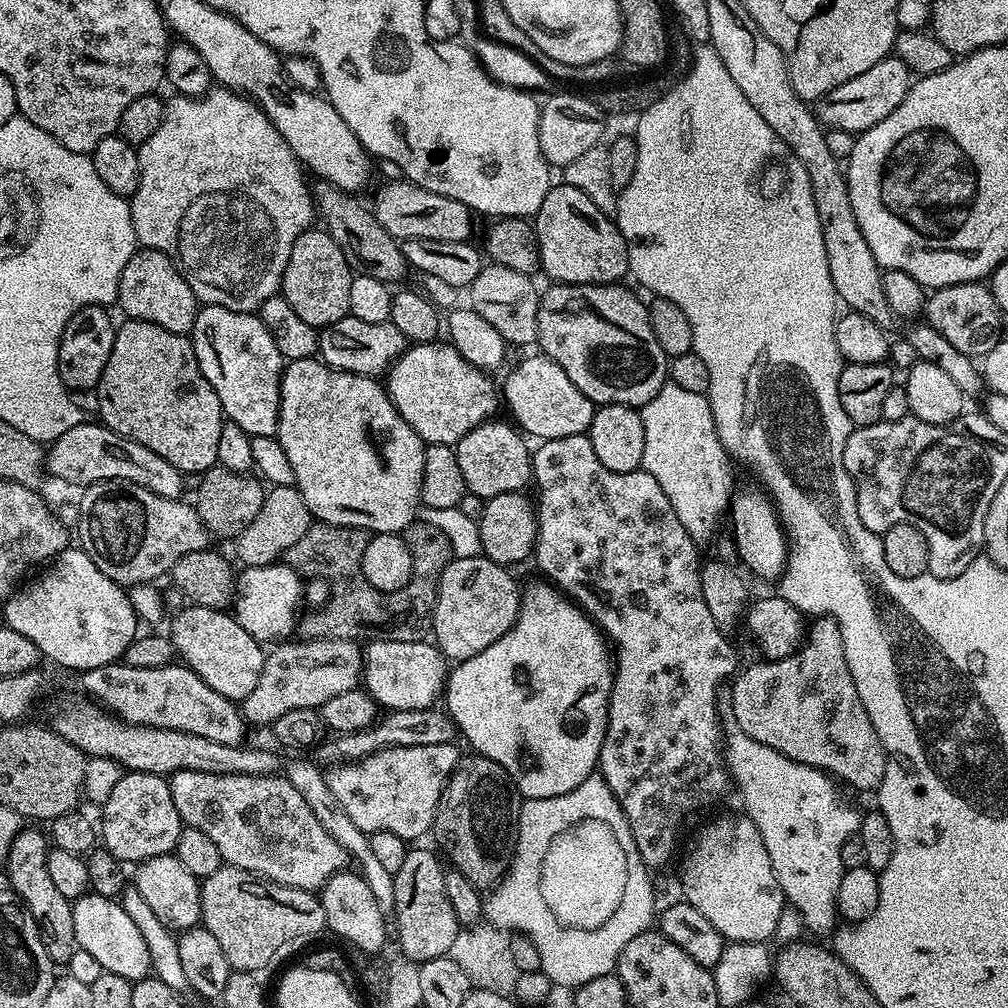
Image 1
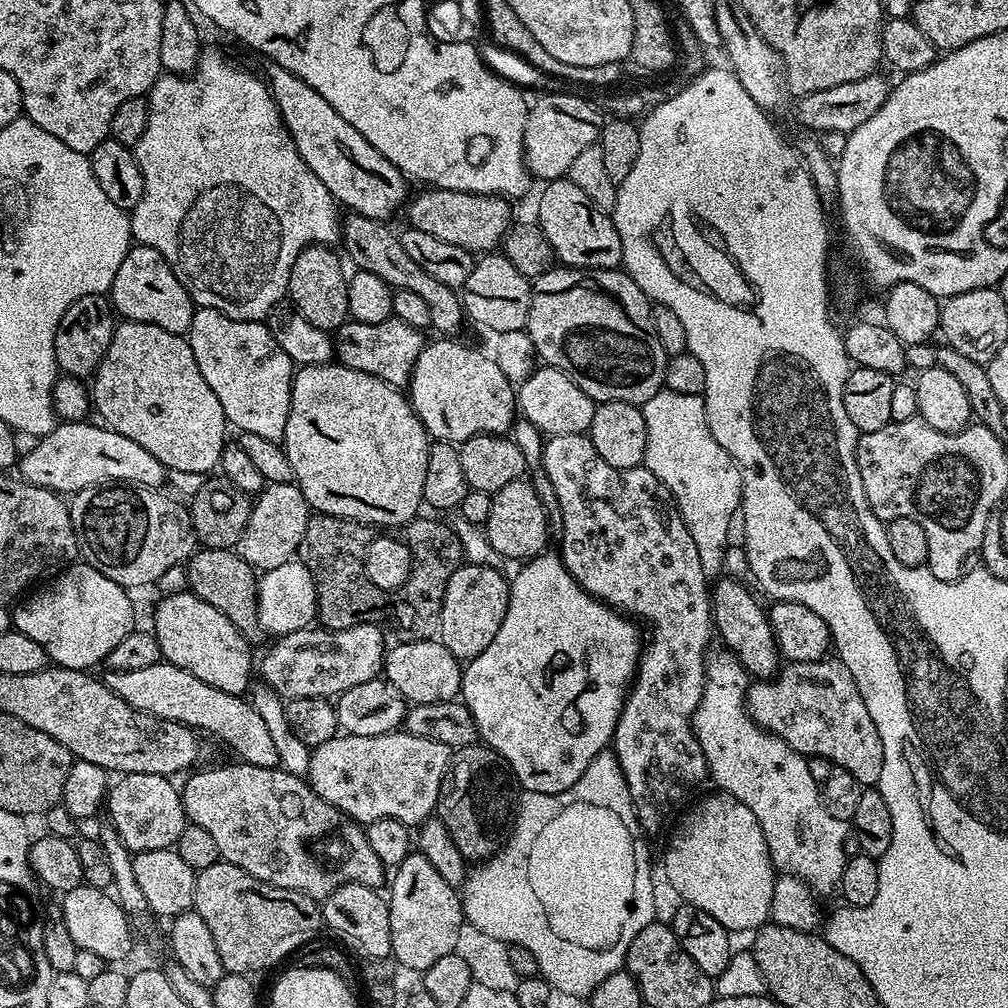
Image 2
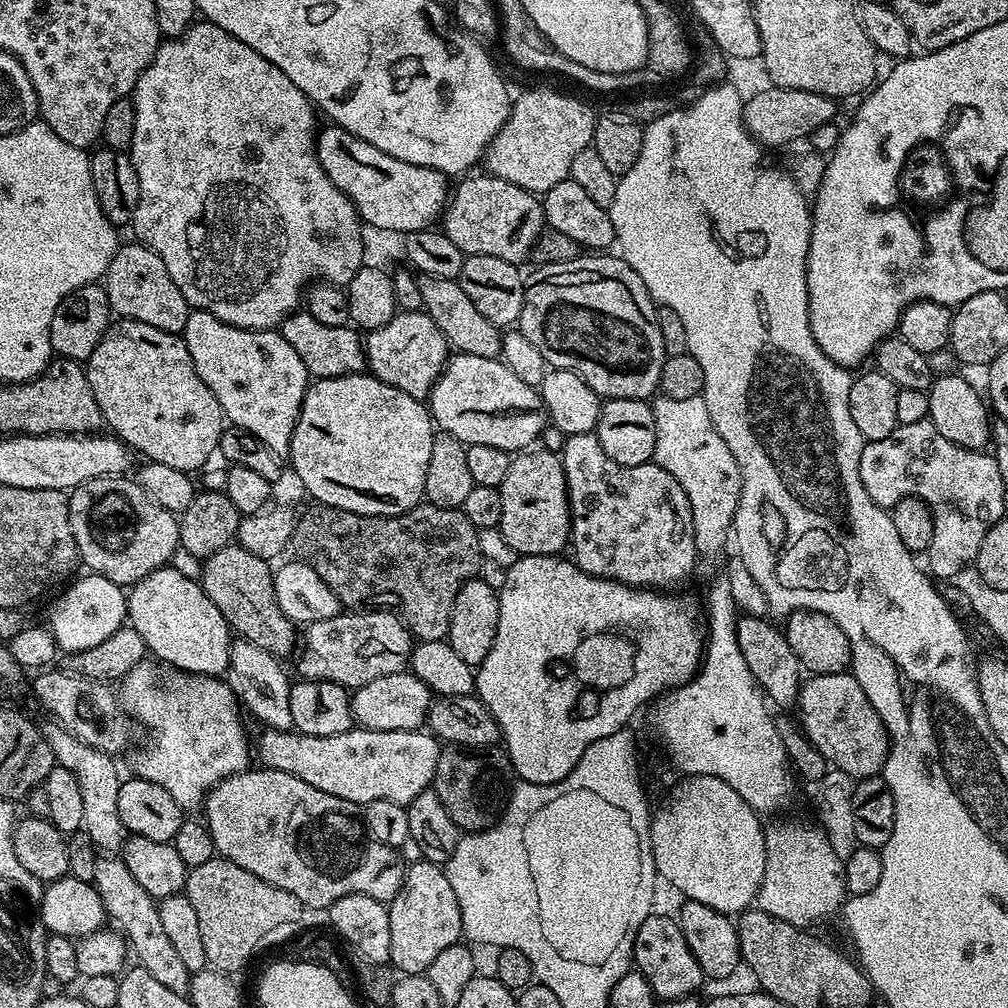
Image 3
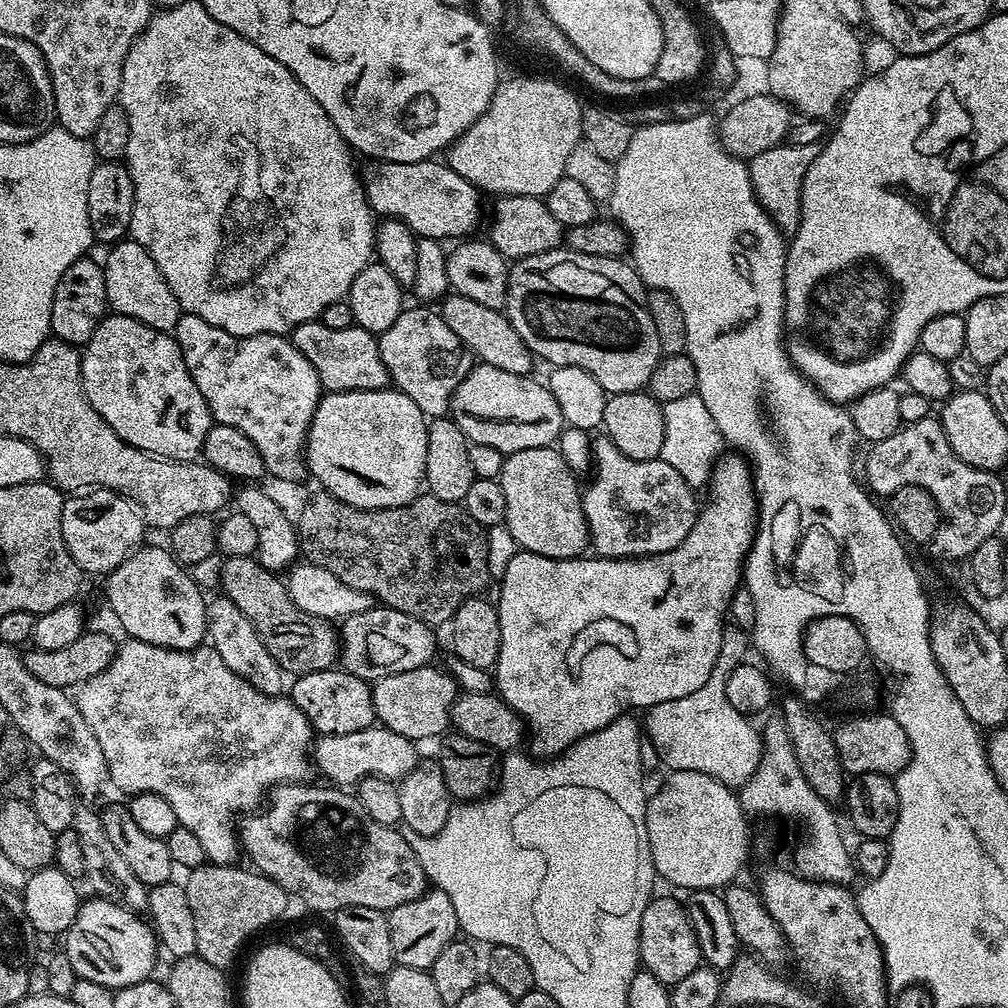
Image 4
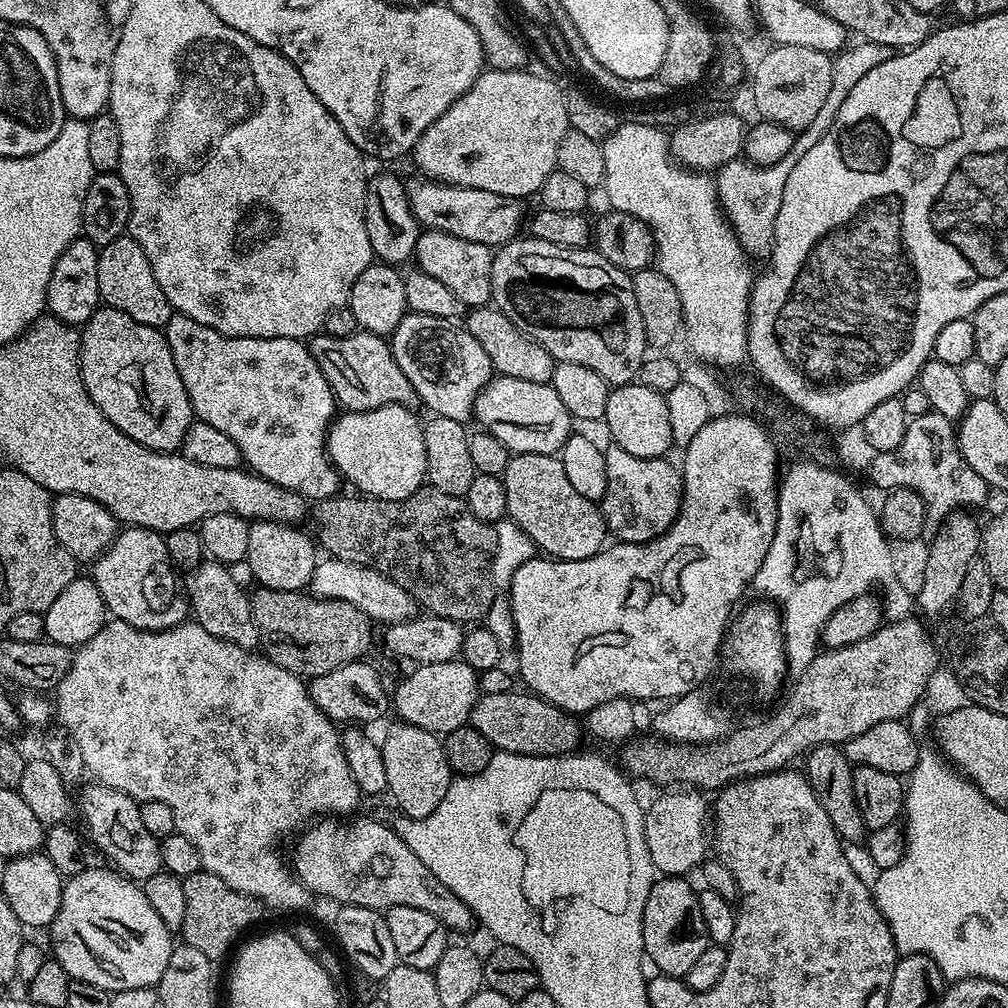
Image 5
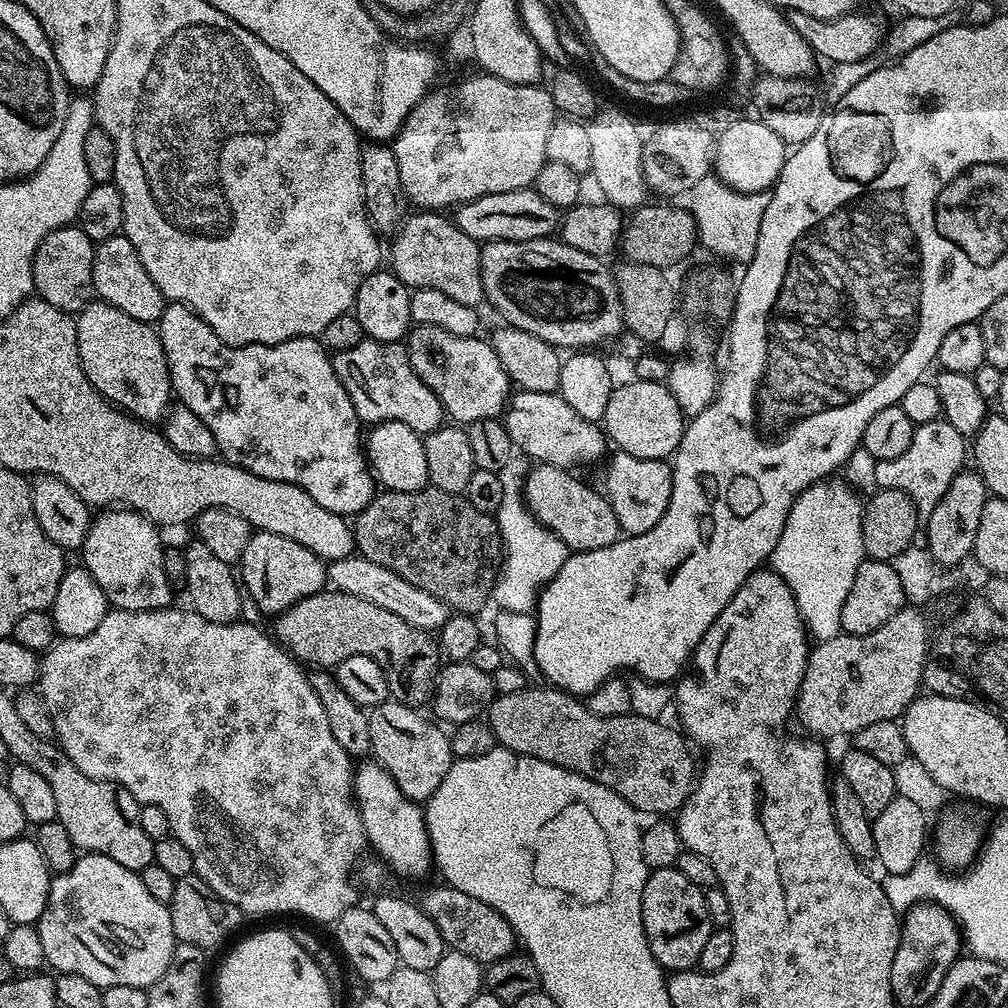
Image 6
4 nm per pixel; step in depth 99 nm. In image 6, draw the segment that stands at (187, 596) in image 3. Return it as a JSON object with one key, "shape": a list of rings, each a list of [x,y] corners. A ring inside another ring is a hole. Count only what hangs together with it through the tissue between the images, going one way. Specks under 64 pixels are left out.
{"shape":[[[112,506],[93,519],[82,549],[83,567],[102,586],[109,605],[127,612],[153,612],[173,603],[174,589],[164,569],[165,545],[160,544],[161,529],[147,516],[131,508]]]}

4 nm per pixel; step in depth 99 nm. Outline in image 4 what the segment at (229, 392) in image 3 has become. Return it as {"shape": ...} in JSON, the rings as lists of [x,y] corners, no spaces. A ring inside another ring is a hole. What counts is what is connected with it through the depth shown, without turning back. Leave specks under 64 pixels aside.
{"shape":[[[181,314],[178,318],[174,335],[182,350],[182,358],[186,358],[186,370],[190,370],[194,386],[202,390],[202,398],[206,398],[210,406],[213,421],[234,426],[234,430],[242,430],[242,434],[246,434],[246,438],[250,438],[250,442],[258,446],[258,454],[262,454],[264,471],[269,477],[300,480],[306,476],[304,445],[308,443],[308,431],[322,389],[314,366],[310,366],[308,359],[294,347],[291,339],[270,334],[257,336],[226,334],[226,330],[210,326],[210,322],[202,322],[202,318],[187,314]]]}

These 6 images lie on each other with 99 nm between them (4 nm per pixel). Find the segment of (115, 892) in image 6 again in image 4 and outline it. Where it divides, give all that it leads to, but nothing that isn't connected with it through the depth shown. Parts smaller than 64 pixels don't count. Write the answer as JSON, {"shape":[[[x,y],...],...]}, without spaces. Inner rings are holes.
{"shape":[[[103,898],[91,899],[81,903],[74,922],[63,937],[62,951],[70,958],[70,966],[74,966],[77,977],[90,982],[102,982],[102,986],[113,990],[122,986],[134,986],[134,982],[149,979],[153,975],[152,967],[156,964],[156,952],[158,953],[158,939],[151,923],[143,915],[132,912],[122,904]]]}

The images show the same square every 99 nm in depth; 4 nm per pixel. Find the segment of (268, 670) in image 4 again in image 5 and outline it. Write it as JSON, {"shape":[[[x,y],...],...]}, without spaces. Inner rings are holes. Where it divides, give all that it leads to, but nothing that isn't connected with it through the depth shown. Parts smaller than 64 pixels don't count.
{"shape":[[[205,559],[191,573],[190,580],[192,585],[187,585],[186,591],[195,623],[200,624],[202,630],[214,634],[214,638],[222,638],[239,648],[255,649],[260,643],[260,635],[252,622],[252,601],[246,589],[234,582],[228,565]]]}

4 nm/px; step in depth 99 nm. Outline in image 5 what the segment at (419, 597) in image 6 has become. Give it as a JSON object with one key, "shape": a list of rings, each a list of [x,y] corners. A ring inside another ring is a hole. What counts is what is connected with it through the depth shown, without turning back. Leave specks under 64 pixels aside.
{"shape":[[[317,559],[310,592],[321,600],[337,600],[343,604],[358,606],[358,610],[362,610],[362,614],[366,614],[369,620],[373,622],[381,620],[384,626],[402,623],[404,620],[412,620],[418,616],[416,600],[410,594],[406,594],[402,586],[390,582],[390,578],[382,575],[377,568],[366,568],[361,564],[345,560]]]}

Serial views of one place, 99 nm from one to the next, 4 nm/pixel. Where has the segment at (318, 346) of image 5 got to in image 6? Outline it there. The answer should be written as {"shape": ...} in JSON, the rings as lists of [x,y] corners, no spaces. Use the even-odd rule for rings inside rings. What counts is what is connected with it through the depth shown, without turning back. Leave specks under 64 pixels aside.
{"shape":[[[364,339],[354,350],[342,350],[332,356],[332,365],[354,402],[354,410],[365,425],[384,424],[387,420],[402,422],[410,430],[427,434],[445,423],[446,413],[440,400],[426,386],[422,378],[410,366],[407,347],[397,342],[387,344],[381,340]]]}

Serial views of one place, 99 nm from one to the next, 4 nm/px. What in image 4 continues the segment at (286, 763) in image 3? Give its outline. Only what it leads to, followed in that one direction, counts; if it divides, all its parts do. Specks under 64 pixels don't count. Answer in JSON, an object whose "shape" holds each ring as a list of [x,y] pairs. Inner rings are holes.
{"shape":[[[383,726],[358,730],[354,734],[320,736],[314,744],[314,764],[328,780],[336,784],[359,785],[368,776],[380,776],[383,780],[399,782],[411,774],[418,763],[417,745]]]}

